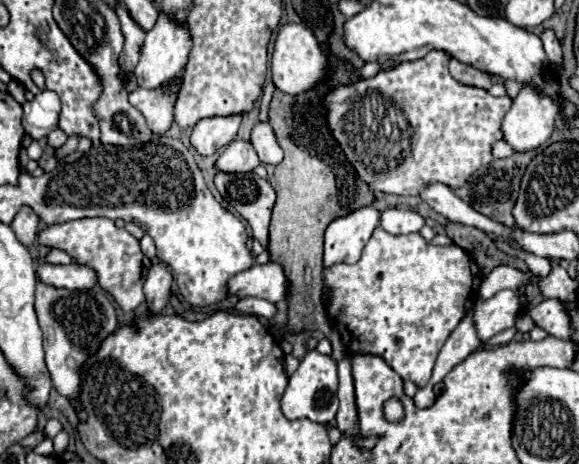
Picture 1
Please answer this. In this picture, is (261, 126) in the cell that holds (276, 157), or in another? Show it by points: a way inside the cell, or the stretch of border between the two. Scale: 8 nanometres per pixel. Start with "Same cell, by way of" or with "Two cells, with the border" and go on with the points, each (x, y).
Same cell, by way of (265, 142)

